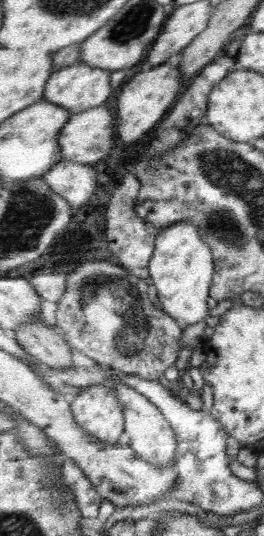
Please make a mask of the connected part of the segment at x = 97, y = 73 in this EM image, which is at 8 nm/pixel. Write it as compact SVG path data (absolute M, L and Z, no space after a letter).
M80 61L53 72L45 99L63 105L76 114L104 106L114 90L110 70Z

